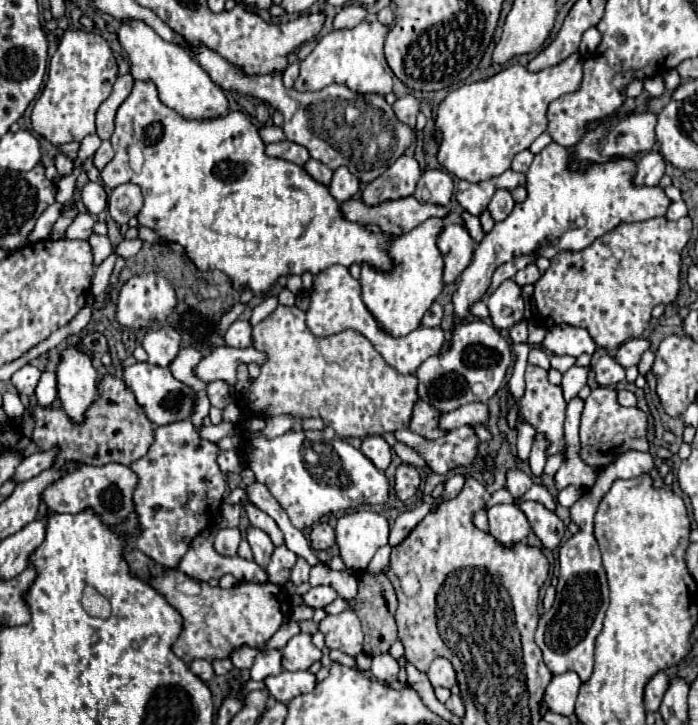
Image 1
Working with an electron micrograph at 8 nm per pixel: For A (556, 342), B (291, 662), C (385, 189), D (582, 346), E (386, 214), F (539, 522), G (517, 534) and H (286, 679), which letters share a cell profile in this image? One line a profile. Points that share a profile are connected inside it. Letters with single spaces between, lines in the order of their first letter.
A D
B
C
E
F
G
H

